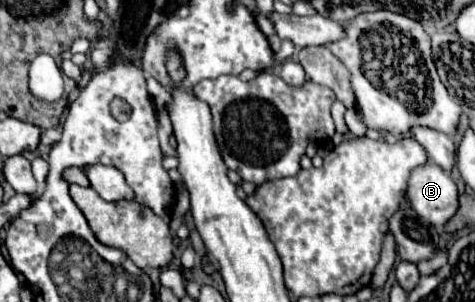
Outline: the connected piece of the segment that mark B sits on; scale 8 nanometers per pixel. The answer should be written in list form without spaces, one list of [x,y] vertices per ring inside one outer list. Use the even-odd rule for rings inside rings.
[[[433,162],[411,170],[407,198],[413,210],[433,226],[443,226],[459,206],[455,182]]]

